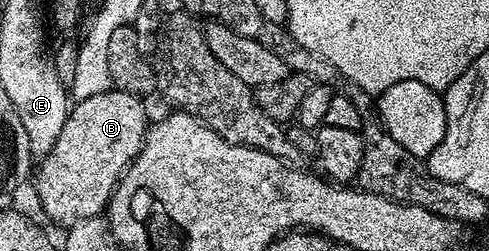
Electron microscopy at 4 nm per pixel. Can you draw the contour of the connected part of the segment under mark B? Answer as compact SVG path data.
M109 90L71 105L58 142L54 142L34 172L40 208L54 223L71 226L99 217L107 209L113 190L148 135L150 119L144 104L134 94Z

